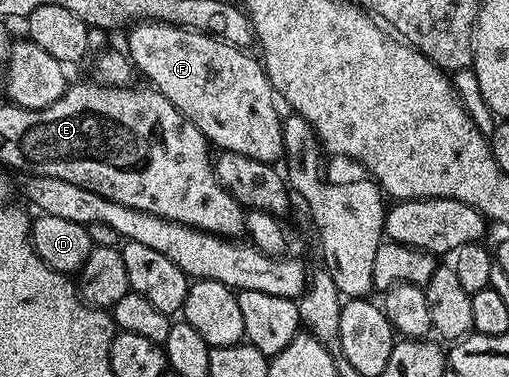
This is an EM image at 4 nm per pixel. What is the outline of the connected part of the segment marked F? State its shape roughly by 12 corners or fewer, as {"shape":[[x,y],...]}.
{"shape":[[153,21],[133,66],[214,147],[284,157],[264,65]]}

